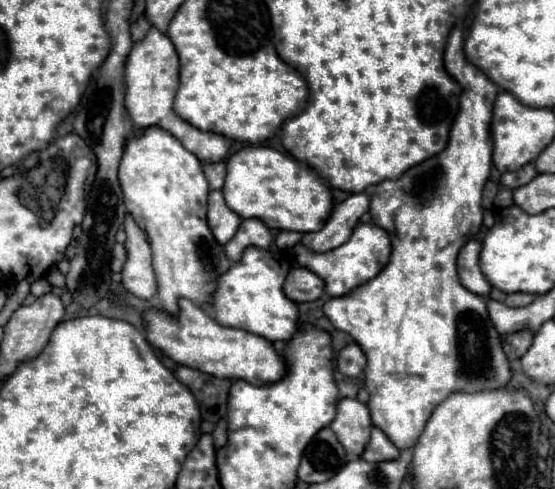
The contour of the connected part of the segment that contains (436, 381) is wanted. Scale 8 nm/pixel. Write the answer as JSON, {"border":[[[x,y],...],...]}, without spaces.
{"border":[[[459,26],[451,30],[445,48],[445,68],[463,88],[461,110],[451,126],[447,148],[419,166],[413,166],[401,178],[377,184],[371,196],[369,214],[373,222],[385,228],[393,238],[389,264],[365,286],[347,296],[331,298],[323,306],[333,326],[347,332],[365,352],[365,388],[369,392],[367,406],[371,410],[371,420],[399,450],[409,450],[417,442],[431,412],[447,396],[455,392],[501,390],[513,380],[511,362],[503,352],[503,338],[487,314],[487,300],[463,288],[457,276],[457,254],[479,234],[483,224],[481,194],[493,166],[491,106],[497,98],[497,86],[477,66],[467,62],[463,54],[463,30]]]}

